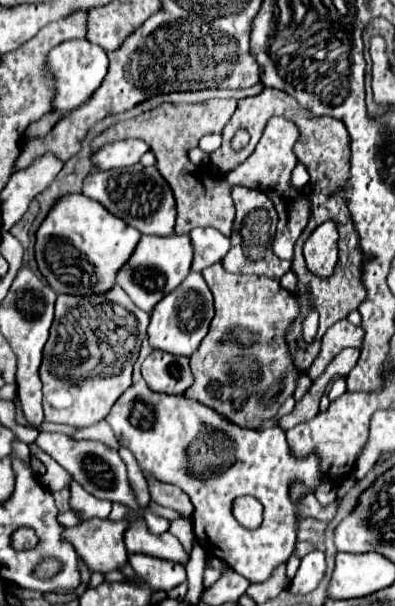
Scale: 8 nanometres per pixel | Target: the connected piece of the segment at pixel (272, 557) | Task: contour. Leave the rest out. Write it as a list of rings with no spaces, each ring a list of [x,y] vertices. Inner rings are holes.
[[[143,380],[129,386],[119,396],[105,420],[115,432],[119,446],[127,446],[133,452],[139,468],[145,474],[153,472],[157,480],[179,486],[191,498],[195,506],[193,532],[197,542],[211,556],[225,560],[235,572],[251,582],[267,580],[277,564],[289,560],[297,542],[297,526],[303,518],[315,518],[328,523],[337,510],[337,502],[323,508],[313,496],[315,488],[327,482],[327,476],[323,476],[323,470],[319,470],[319,456],[315,456],[315,452],[305,458],[295,456],[287,444],[285,432],[279,426],[263,430],[239,428],[197,400],[155,394]],[[205,430],[221,430],[231,436],[235,444],[233,452],[225,454],[221,464],[215,464],[215,468],[205,468],[199,462],[187,462],[187,450],[195,442],[197,434]],[[297,482],[303,482],[309,492],[299,502],[293,502],[289,490]],[[247,494],[255,496],[265,508],[263,524],[257,530],[245,530],[231,516],[231,502],[237,496]]]

